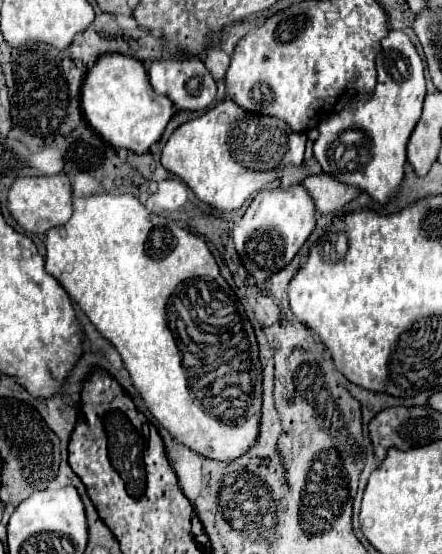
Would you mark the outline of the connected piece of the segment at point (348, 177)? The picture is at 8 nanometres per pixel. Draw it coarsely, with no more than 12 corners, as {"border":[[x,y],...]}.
{"border":[[390,31],[372,97],[318,125],[332,179],[386,205],[422,115],[424,65]]}

